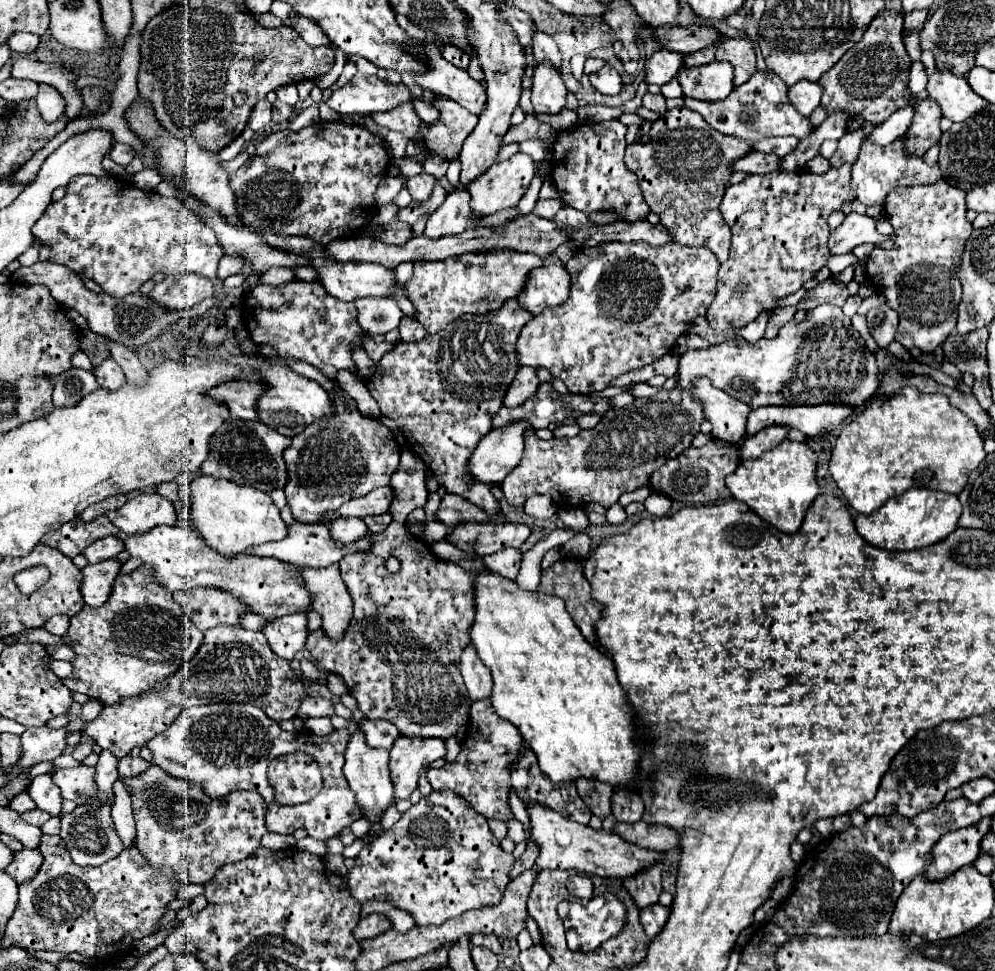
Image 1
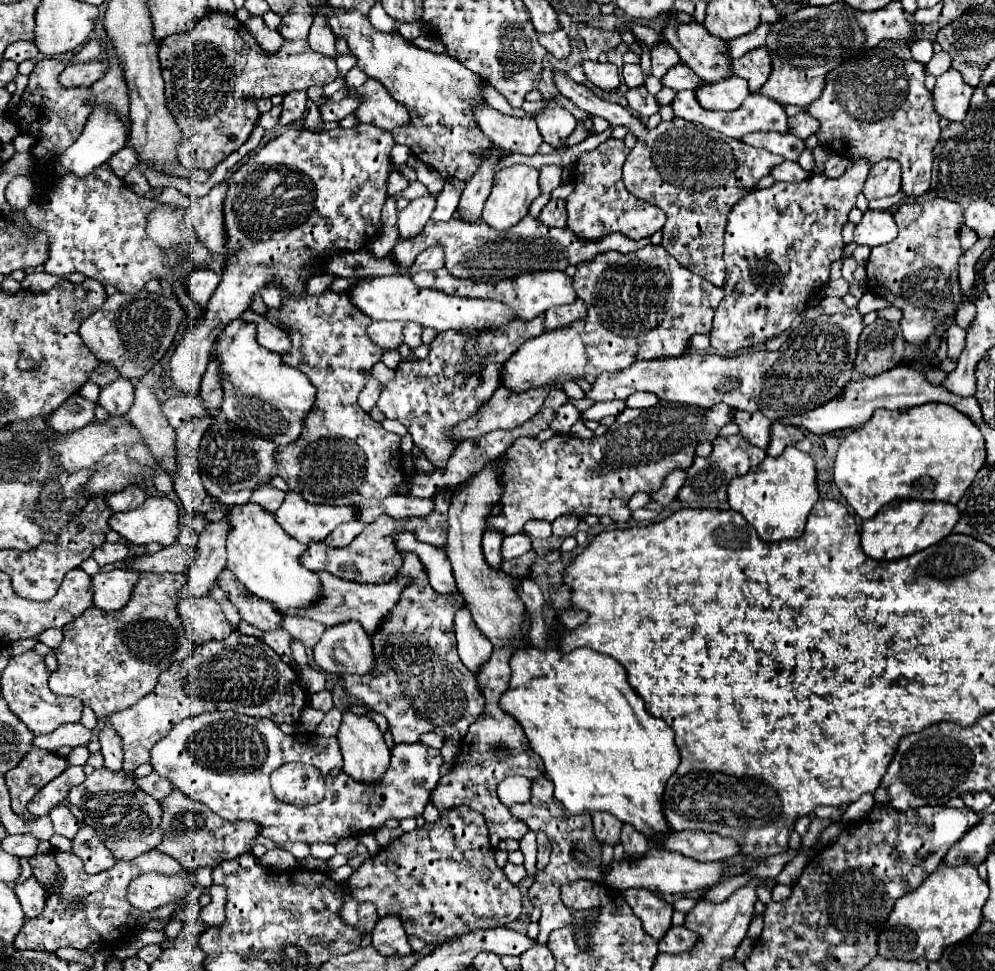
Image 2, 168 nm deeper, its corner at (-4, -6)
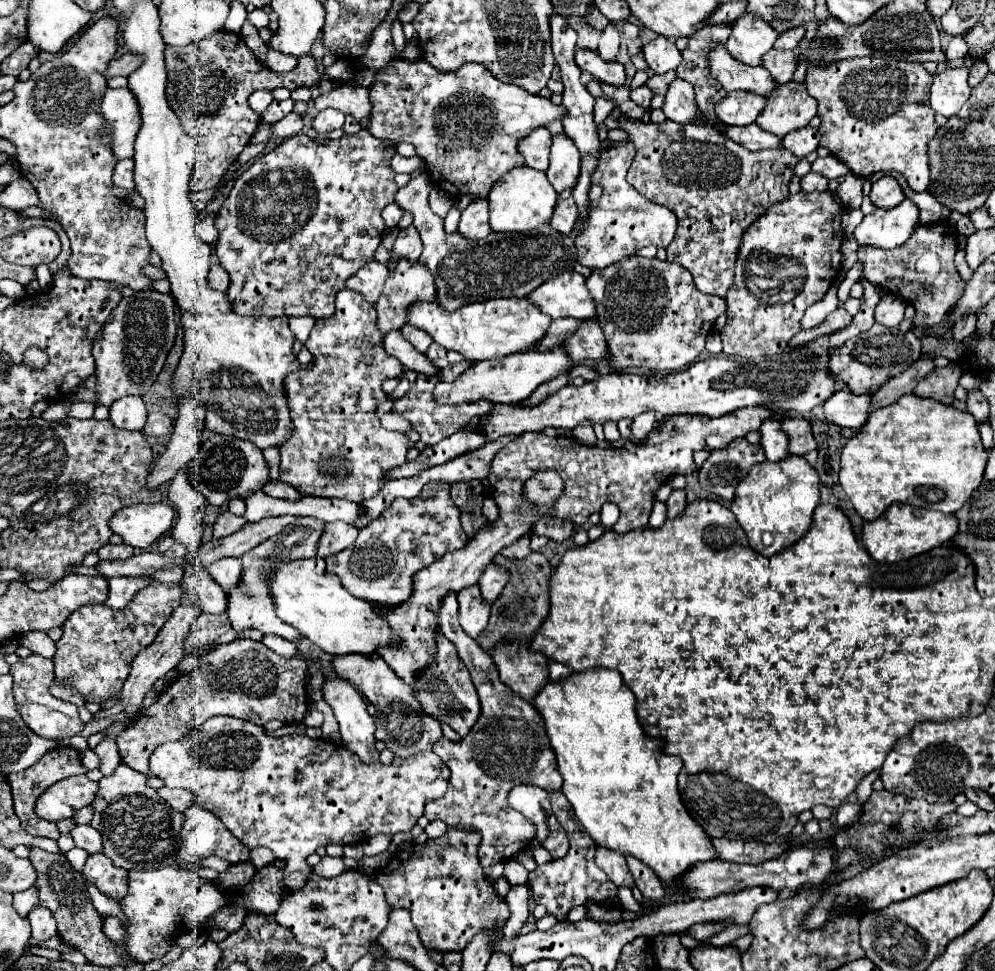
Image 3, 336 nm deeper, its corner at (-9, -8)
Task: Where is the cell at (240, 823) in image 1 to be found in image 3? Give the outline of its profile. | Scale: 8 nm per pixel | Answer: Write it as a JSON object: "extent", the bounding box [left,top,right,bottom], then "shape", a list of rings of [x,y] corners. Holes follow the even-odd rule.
{"extent":[177,804,249,866],"shape":[[[191,804],[185,812],[185,820],[183,820],[183,828],[181,828],[181,840],[183,840],[183,846],[177,854],[177,864],[179,866],[185,866],[185,864],[199,864],[203,858],[209,858],[209,856],[219,856],[219,858],[225,858],[229,860],[231,864],[239,864],[239,862],[247,862],[249,860],[249,848],[245,844],[241,844],[227,828],[225,824],[209,810],[197,806],[197,804]]]}

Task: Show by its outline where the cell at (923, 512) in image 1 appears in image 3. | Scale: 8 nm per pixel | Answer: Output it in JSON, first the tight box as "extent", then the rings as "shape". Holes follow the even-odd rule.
{"extent":[861,504,957,564],"shape":[[[893,504],[877,520],[863,524],[861,540],[873,560],[891,564],[891,562],[907,560],[917,554],[929,552],[931,548],[949,542],[955,534],[957,534],[957,518],[953,514],[947,516],[943,512],[929,510],[929,508],[917,510],[909,504]]]}

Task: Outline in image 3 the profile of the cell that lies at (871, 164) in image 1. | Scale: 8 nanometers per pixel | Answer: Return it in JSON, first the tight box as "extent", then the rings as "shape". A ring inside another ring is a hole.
{"extent":[869,174,905,208],"shape":[[[887,174],[887,176],[881,176],[873,184],[869,198],[871,198],[871,202],[877,208],[893,208],[893,206],[897,206],[899,202],[905,200],[905,194],[903,194],[897,178],[891,176],[891,174]]]}

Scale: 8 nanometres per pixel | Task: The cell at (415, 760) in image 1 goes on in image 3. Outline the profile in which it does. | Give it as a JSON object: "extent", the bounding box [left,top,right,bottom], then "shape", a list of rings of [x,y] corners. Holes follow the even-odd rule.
{"extent":[149,716,449,890],"shape":[[[231,716],[209,718],[199,730],[195,730],[191,734],[185,734],[181,740],[157,746],[155,752],[149,758],[149,768],[151,768],[151,774],[155,774],[157,778],[161,778],[165,782],[165,786],[189,790],[193,794],[195,804],[199,804],[199,806],[207,808],[209,812],[213,812],[215,816],[219,816],[221,822],[231,830],[231,834],[235,838],[239,838],[247,848],[267,846],[275,854],[275,858],[285,860],[287,862],[285,886],[289,890],[297,890],[307,882],[307,876],[311,876],[311,872],[313,872],[313,868],[307,864],[307,856],[313,854],[319,846],[327,846],[327,844],[341,844],[341,846],[343,844],[359,844],[359,842],[365,842],[365,840],[369,840],[369,838],[373,838],[377,834],[409,832],[417,824],[417,820],[423,816],[425,804],[429,800],[441,798],[445,794],[445,790],[447,790],[447,784],[449,784],[449,768],[445,768],[443,760],[435,752],[421,752],[421,754],[411,756],[411,758],[393,758],[391,764],[381,764],[381,762],[361,764],[357,760],[357,756],[353,756],[353,752],[349,752],[341,744],[333,744],[333,742],[327,742],[323,738],[313,740],[309,736],[293,736],[293,734],[287,734],[287,736],[281,736],[281,738],[271,738],[271,736],[267,736],[263,726],[249,724],[245,720],[237,720],[237,718],[231,718]]]}

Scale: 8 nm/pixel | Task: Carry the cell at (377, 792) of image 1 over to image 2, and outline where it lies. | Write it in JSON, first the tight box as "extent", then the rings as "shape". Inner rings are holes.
{"extent":[336,708,390,782],"shape":[[[348,708],[342,710],[342,724],[340,730],[336,734],[338,744],[340,744],[340,752],[344,758],[344,772],[350,774],[356,780],[362,782],[374,782],[376,778],[380,778],[388,764],[390,764],[390,750],[384,742],[382,732],[378,730],[376,722],[372,722],[372,718],[368,716],[358,716],[354,712],[350,712]]]}

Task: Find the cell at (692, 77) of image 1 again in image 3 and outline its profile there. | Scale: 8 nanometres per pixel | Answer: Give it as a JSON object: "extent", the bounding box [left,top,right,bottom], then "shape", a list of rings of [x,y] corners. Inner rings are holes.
{"extent":[715,90,765,126],"shape":[[[733,90],[721,102],[715,104],[715,114],[729,126],[753,124],[765,106],[765,96],[747,90]]]}

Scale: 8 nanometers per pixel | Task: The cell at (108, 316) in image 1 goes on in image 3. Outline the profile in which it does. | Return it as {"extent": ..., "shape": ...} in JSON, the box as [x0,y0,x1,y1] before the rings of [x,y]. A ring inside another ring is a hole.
{"extent":[93,290,175,406],"shape":[[[143,290],[123,298],[93,340],[93,358],[97,364],[95,376],[99,380],[97,404],[111,406],[115,400],[127,394],[143,396],[159,376],[175,342],[175,334],[175,302],[171,302],[171,294]]]}

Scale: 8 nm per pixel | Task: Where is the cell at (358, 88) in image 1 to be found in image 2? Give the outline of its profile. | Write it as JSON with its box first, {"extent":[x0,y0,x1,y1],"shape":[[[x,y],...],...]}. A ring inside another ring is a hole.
{"extent":[318,96,360,122],"shape":[[[346,96],[338,102],[332,102],[332,100],[322,102],[318,110],[320,110],[320,116],[324,122],[338,122],[338,120],[346,118],[348,114],[352,114],[358,108],[358,104],[360,104],[360,100],[356,96]]]}

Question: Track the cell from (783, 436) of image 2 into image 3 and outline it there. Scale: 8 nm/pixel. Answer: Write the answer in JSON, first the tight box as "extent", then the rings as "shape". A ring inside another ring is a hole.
{"extent":[781,418,817,454],"shape":[[[785,418],[781,422],[781,426],[789,436],[789,454],[805,454],[805,452],[817,448],[815,438],[813,438],[811,428],[809,428],[809,422],[805,418]],[[799,436],[807,436],[807,448],[799,446],[799,442],[797,442]]]}

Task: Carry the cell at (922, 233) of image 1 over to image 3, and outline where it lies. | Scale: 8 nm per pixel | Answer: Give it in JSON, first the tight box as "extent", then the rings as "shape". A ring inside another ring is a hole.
{"extent":[857,222,965,330],"shape":[[[947,222],[939,224],[919,224],[911,238],[895,250],[879,250],[861,246],[857,256],[863,262],[863,278],[867,278],[873,286],[883,288],[885,292],[901,296],[915,308],[913,328],[929,330],[941,324],[953,304],[961,298],[965,290],[965,282],[961,280],[953,256],[957,252],[957,238],[955,228]]]}

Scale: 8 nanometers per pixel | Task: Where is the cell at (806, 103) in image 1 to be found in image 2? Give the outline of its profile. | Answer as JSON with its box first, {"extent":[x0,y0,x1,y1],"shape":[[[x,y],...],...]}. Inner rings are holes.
{"extent":[788,112,818,140],"shape":[[[800,112],[800,114],[792,116],[788,120],[788,126],[790,126],[788,132],[794,134],[794,136],[798,136],[800,140],[806,140],[808,136],[812,136],[812,134],[818,132],[818,122],[808,112]]]}

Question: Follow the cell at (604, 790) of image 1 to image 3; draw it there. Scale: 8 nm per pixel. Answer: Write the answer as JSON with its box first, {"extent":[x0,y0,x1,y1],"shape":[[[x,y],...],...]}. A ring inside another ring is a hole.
{"extent":[595,846,633,888],"shape":[[[597,846],[595,860],[597,860],[597,866],[609,876],[609,880],[613,884],[617,884],[617,886],[629,886],[629,888],[633,886],[633,878],[629,874],[629,868],[627,868],[627,862],[625,862],[623,854]]]}

